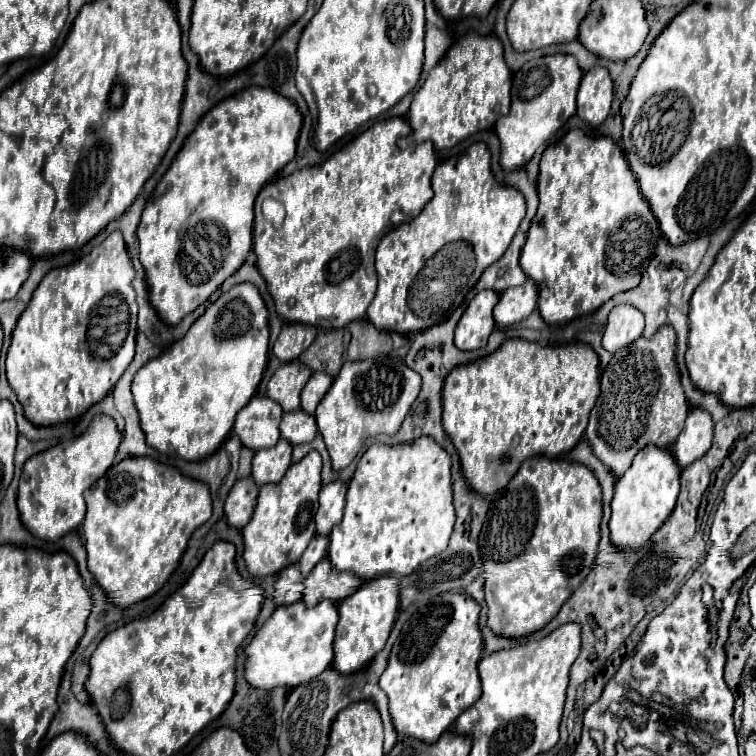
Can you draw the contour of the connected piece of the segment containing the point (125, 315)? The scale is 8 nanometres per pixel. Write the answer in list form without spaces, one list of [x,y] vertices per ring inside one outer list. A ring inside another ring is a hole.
[[[114,231],[84,259],[62,269],[52,269],[40,281],[40,287],[32,295],[32,303],[28,303],[28,311],[20,315],[20,323],[12,333],[12,343],[6,357],[8,383],[16,391],[28,421],[40,427],[50,427],[82,417],[94,403],[102,401],[112,391],[134,359],[138,305],[136,293],[130,285],[132,277],[134,267],[130,263],[126,245],[120,231]]]

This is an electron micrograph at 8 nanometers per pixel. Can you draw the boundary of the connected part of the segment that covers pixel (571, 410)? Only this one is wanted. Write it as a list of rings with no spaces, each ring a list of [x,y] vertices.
[[[508,339],[488,357],[454,367],[442,389],[442,427],[452,439],[462,465],[462,475],[480,495],[504,489],[520,463],[532,455],[558,457],[568,453],[582,437],[588,415],[600,395],[600,361],[586,343],[542,347],[524,339]]]

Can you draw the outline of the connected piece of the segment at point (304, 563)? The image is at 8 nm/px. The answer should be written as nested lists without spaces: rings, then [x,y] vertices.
[[[316,535],[316,537],[310,541],[308,549],[304,551],[302,559],[298,561],[300,571],[302,571],[302,575],[304,575],[304,577],[314,569],[314,565],[316,565],[318,561],[322,561],[322,559],[326,557],[326,547],[328,547],[328,537]]]

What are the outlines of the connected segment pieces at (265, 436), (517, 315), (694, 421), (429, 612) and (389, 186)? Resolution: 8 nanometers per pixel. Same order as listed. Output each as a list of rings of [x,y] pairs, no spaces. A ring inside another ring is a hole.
[[[252,397],[250,403],[238,411],[234,433],[252,451],[274,447],[280,439],[280,419],[282,407],[276,401],[268,397]]]
[[[526,279],[526,283],[520,287],[506,289],[504,293],[500,293],[500,301],[494,307],[496,325],[510,327],[514,323],[524,321],[536,309],[536,299],[536,283],[532,283],[530,279]]]
[[[690,409],[686,425],[674,443],[674,459],[684,469],[700,459],[712,445],[714,421],[704,409]]]
[[[466,593],[436,595],[426,607],[418,609],[402,627],[398,635],[388,667],[380,677],[380,687],[390,699],[390,715],[396,731],[402,737],[420,739],[422,743],[436,743],[436,739],[448,731],[458,715],[468,709],[480,697],[478,661],[482,657],[482,633],[478,629],[480,605]]]
[[[394,117],[378,121],[326,163],[306,167],[288,177],[276,179],[260,191],[254,207],[254,253],[258,257],[256,265],[268,283],[276,311],[284,321],[304,323],[316,329],[336,329],[366,317],[366,309],[378,287],[374,253],[380,239],[394,227],[420,215],[424,205],[434,195],[430,185],[430,177],[436,167],[434,147],[426,141],[400,149],[398,141],[406,135],[410,135],[410,125],[406,119]],[[266,197],[274,197],[286,207],[286,219],[280,229],[274,229],[272,223],[262,215],[260,207]]]

